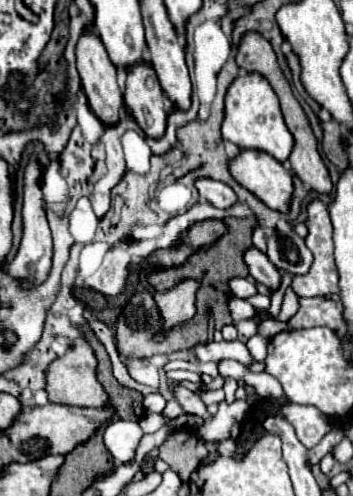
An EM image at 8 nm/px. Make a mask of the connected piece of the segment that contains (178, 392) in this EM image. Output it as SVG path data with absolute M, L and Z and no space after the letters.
M172 383L172 385L170 385L170 393L172 393L172 397L180 403L180 407L182 407L186 413L196 413L196 415L200 415L200 417L204 417L204 419L210 417L210 415L206 413L206 405L204 405L190 389Z

